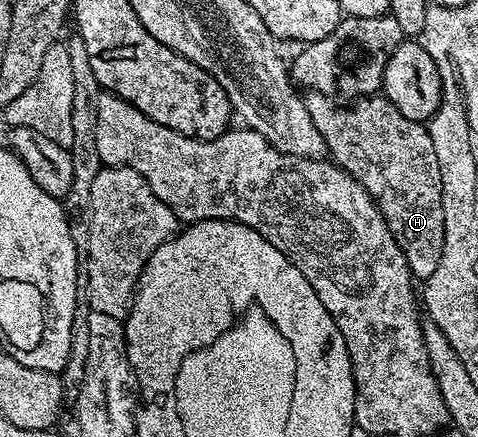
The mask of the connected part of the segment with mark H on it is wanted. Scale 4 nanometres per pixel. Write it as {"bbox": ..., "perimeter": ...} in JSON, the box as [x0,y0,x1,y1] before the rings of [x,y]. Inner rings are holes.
{"bbox":[305,91,445,281],"perimeter":[[[307,91],[305,98],[309,117],[313,117],[313,125],[317,125],[317,133],[321,133],[327,146],[327,155],[336,167],[350,173],[369,193],[389,225],[397,245],[401,245],[401,253],[405,253],[412,276],[419,281],[433,277],[445,245],[445,213],[441,201],[441,165],[437,165],[437,149],[433,149],[430,130],[424,124],[409,121],[409,117],[401,114],[401,109],[394,107],[379,93],[360,97],[354,100],[353,105],[340,105],[316,91]]]}

